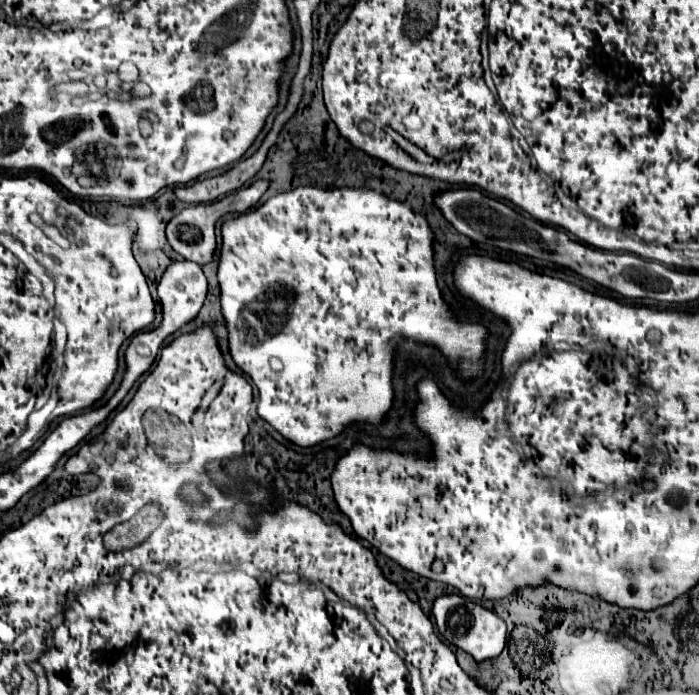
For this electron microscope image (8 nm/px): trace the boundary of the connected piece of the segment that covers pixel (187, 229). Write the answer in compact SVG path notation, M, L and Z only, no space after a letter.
M256 180L248 188L236 190L232 194L228 194L226 198L216 200L212 204L196 204L196 206L184 208L166 226L166 236L168 236L170 246L180 256L184 256L186 260L192 260L192 262L196 262L200 266L208 264L212 260L212 254L214 254L214 248L216 248L216 238L214 238L214 224L216 224L216 220L222 218L224 214L230 214L230 212L246 212L246 210L250 210L250 206L254 206L262 198L262 194L268 190L268 186L270 186L268 180Z

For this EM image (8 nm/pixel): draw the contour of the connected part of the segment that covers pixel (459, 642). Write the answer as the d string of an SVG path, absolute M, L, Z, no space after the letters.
M444 594L440 598L436 598L434 606L432 606L432 614L438 626L438 632L444 640L448 640L450 644L462 648L464 652L472 654L474 660L488 660L488 658L496 658L504 646L506 646L506 622L496 616L494 612L486 610L484 606L458 596L458 594Z

